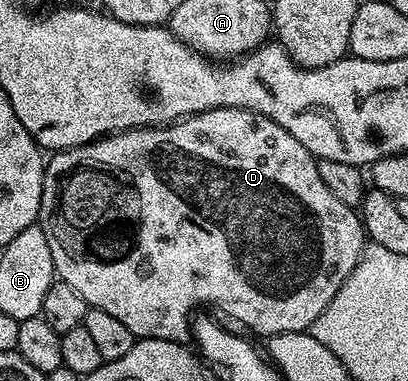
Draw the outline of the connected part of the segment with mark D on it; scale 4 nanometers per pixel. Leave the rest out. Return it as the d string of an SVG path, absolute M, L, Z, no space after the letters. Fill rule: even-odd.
M209 110L205 114L194 114L180 122L156 128L140 130L123 130L106 134L104 138L96 138L85 146L76 146L70 150L58 150L46 161L43 176L43 196L41 197L40 225L44 227L47 242L51 248L51 260L54 261L56 277L62 282L71 284L79 296L83 296L90 307L108 312L131 328L134 339L158 338L184 343L191 334L191 319L200 306L214 306L225 314L233 314L237 322L242 322L249 330L257 334L272 336L275 334L300 334L308 331L315 320L328 308L354 268L359 264L361 254L367 245L364 221L356 209L343 200L331 196L331 188L323 184L323 176L319 176L318 159L314 158L287 128L275 124L273 118L256 114L250 110ZM139 200L145 202L145 235L137 254L129 258L129 262L121 262L118 266L77 266L77 262L69 262L65 258L65 250L61 250L61 242L53 238L53 202L130 202Z

